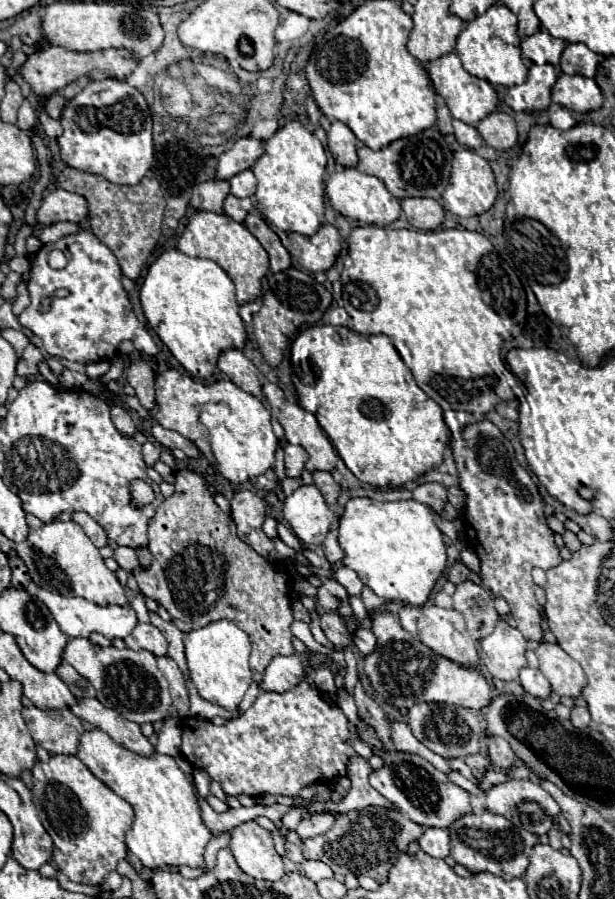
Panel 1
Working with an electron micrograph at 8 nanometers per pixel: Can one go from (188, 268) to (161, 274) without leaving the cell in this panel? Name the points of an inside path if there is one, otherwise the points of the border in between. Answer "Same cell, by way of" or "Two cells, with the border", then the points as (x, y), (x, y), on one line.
Same cell, by way of (173, 270)

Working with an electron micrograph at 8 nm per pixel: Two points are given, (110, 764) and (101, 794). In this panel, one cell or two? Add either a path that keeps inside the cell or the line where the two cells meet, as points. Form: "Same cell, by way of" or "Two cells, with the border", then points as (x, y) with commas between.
Two cells, with the border (76, 755), (98, 780), (104, 782), (120, 798), (124, 798), (134, 809), (132, 825), (125, 835), (126, 846), (129, 851)

